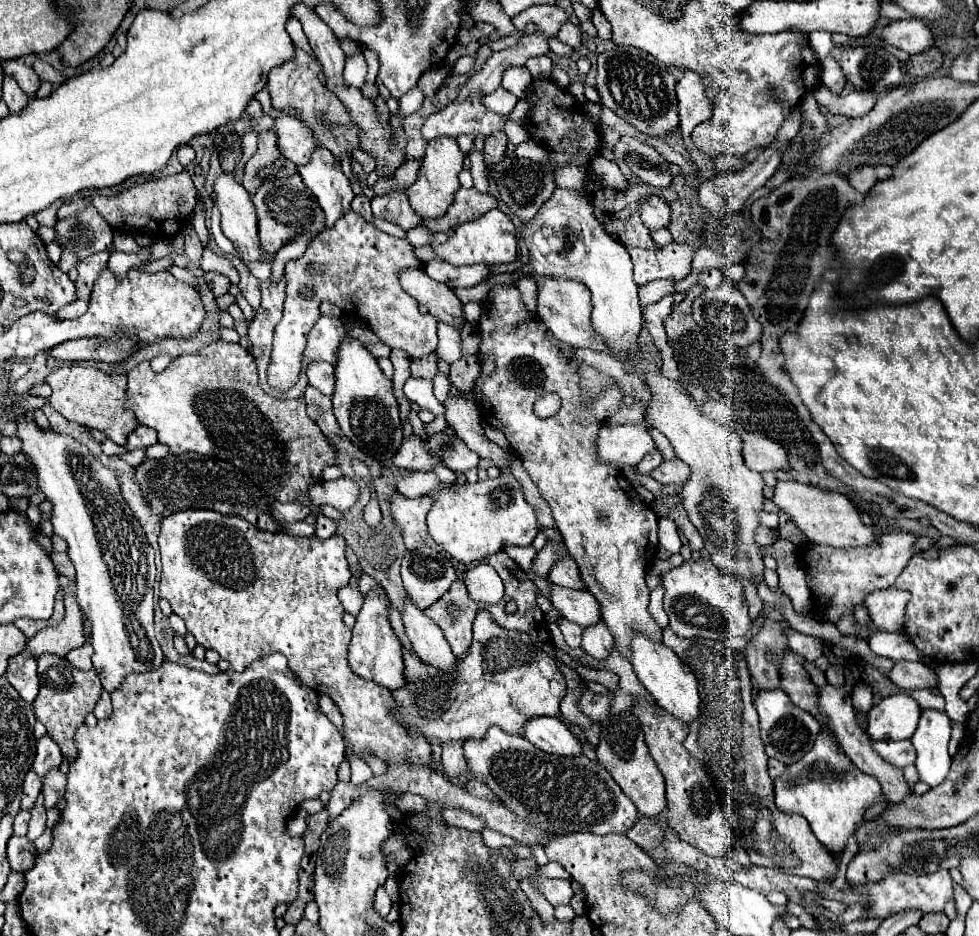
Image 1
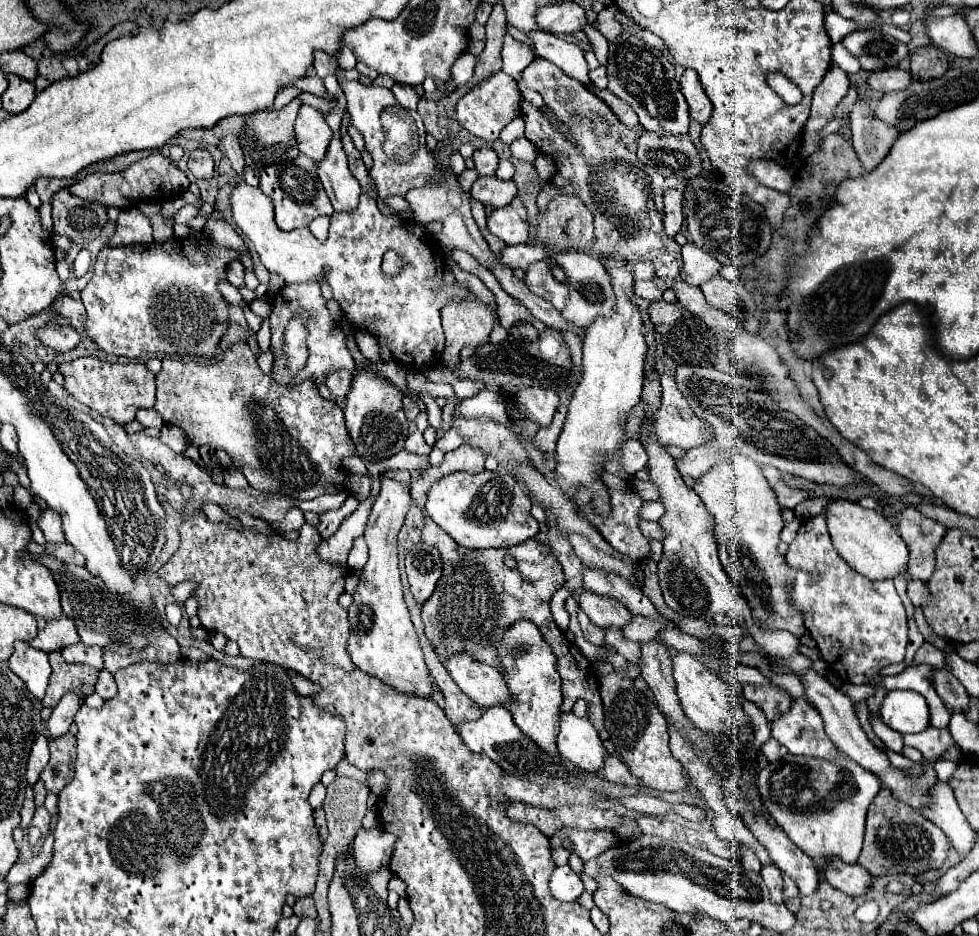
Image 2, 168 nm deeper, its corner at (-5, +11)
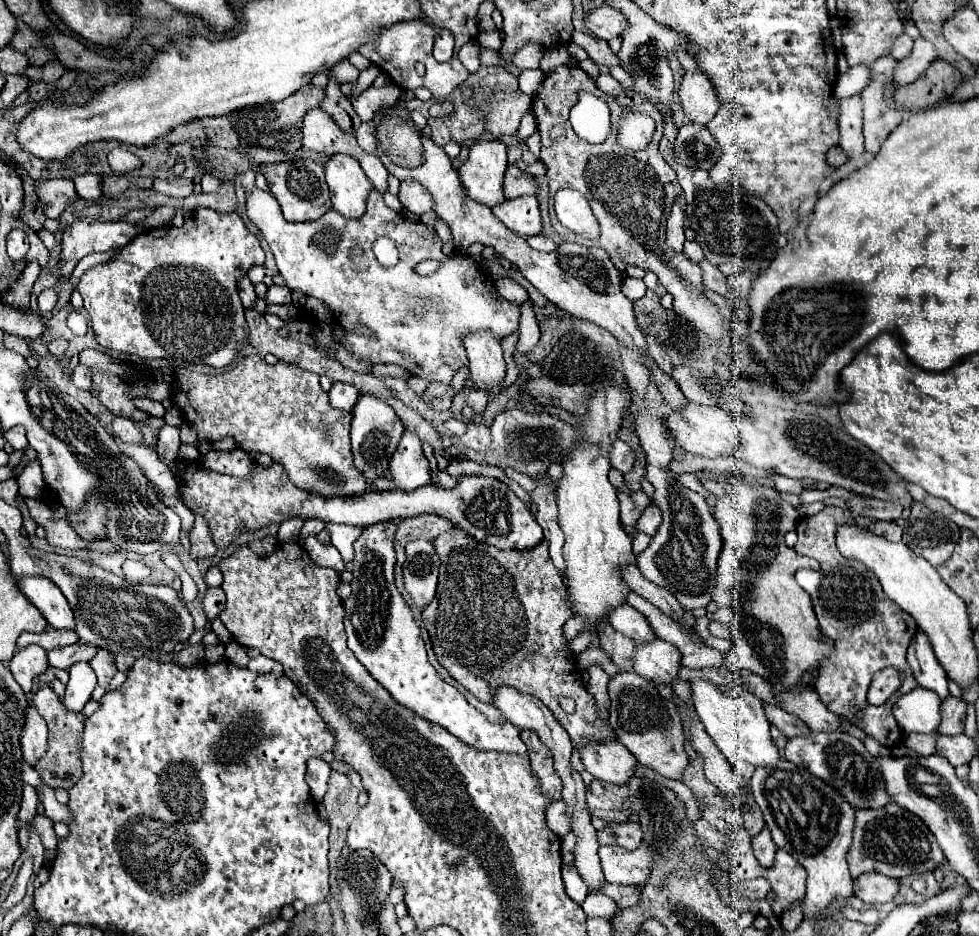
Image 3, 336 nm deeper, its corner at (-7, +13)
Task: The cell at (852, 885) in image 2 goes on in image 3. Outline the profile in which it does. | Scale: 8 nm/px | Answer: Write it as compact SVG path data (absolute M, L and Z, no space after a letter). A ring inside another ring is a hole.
M868 872L854 880L854 892L856 896L866 904L886 904L894 900L898 894L900 882L896 878L888 878L884 874Z

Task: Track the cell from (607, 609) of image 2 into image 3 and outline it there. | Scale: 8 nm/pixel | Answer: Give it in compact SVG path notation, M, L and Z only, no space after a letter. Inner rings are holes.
M622 604L614 608L608 614L608 622L614 626L614 630L622 632L624 636L636 642L644 642L644 638L656 638L648 620L638 610L634 610L630 604Z

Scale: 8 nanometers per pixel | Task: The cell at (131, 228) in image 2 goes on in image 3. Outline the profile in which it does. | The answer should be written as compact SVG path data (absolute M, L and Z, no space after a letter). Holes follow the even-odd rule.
M76 220L64 228L58 278L70 278L74 266L90 252L124 248L140 230L128 222L86 222Z

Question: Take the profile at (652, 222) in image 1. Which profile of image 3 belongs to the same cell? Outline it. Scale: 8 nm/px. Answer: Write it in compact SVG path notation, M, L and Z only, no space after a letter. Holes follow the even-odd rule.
M674 202L670 218L666 222L666 244L674 252L682 254L682 244L684 244L684 212L678 202Z

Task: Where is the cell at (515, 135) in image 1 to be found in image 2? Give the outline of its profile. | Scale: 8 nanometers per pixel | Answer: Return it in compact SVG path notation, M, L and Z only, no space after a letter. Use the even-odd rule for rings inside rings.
M518 138L510 144L510 150L514 154L514 158L526 160L526 162L534 162L538 156L538 148L528 140L528 138Z

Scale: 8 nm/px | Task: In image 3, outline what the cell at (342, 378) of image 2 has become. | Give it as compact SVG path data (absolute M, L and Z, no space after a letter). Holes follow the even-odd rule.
M334 382L328 394L330 394L330 404L344 412L352 412L354 404L358 402L358 390L352 384Z

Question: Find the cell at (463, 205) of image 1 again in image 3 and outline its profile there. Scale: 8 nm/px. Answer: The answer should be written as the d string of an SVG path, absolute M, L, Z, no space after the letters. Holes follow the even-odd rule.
M510 164L506 170L506 178L504 178L504 194L508 200L524 196L524 194L532 194L536 196L538 192L538 182L536 178L528 178L516 164Z

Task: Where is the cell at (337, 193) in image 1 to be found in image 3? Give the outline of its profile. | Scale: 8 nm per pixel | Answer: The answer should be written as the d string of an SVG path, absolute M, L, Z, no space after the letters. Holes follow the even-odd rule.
M336 154L326 166L326 182L332 192L332 208L346 218L362 218L366 198L374 186L360 168L360 162L352 156Z

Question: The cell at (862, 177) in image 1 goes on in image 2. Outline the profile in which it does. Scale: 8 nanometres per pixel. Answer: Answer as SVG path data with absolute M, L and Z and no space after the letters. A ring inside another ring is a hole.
M864 100L856 102L850 116L850 128L852 128L854 152L862 162L864 170L872 172L888 156L892 144L896 142L898 132L892 126L874 120Z

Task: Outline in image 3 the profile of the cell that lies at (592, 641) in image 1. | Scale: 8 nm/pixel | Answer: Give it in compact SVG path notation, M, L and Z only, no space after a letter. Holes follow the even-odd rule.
M664 640L638 642L636 654L634 654L634 670L642 678L648 678L654 684L670 686L678 678L680 668L682 668L682 662L676 646Z

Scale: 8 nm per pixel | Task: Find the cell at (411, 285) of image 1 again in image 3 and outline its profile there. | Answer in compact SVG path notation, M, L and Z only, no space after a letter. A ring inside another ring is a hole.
M472 332L466 336L464 346L468 352L470 380L474 386L486 394L490 394L494 388L500 388L506 376L506 362L496 336L490 332Z

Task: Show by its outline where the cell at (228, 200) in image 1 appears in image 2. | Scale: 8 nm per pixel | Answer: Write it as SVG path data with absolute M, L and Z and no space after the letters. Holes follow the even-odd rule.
M240 182L232 190L230 206L232 206L232 216L234 216L236 226L254 244L262 264L268 270L272 270L272 272L276 270L278 274L284 276L286 282L308 282L308 280L320 282L322 272L326 272L326 282L330 284L330 288L334 292L334 300L340 304L344 314L358 328L362 328L370 334L384 336L392 356L398 362L406 364L410 370L422 370L426 366L432 366L430 362L442 354L442 350L444 350L444 328L440 324L440 308L452 298L466 298L466 296L472 296L472 294L464 286L460 286L458 282L452 284L452 286L442 282L442 250L440 250L440 244L434 240L432 234L428 234L426 230L418 228L412 222L404 222L404 220L392 218L392 216L382 216L378 206L376 206L376 200L370 198L368 194L364 194L364 192L360 196L360 202L358 202L356 210L332 214L330 234L328 234L324 244L318 244L318 240L310 234L308 228L298 228L294 232L278 230L276 222L274 222L272 200L266 198L266 194L262 194L260 188L248 186L246 182ZM390 248L396 250L406 260L406 266L394 278L386 278L382 274L382 268L380 268L382 256Z

